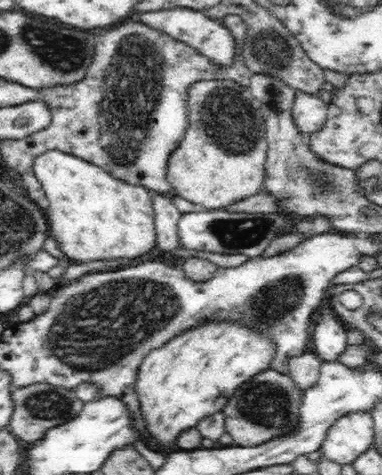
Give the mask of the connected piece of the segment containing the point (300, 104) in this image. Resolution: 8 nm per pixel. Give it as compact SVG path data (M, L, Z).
M296 92L292 114L297 128L308 136L322 128L328 116L328 104L319 95Z

